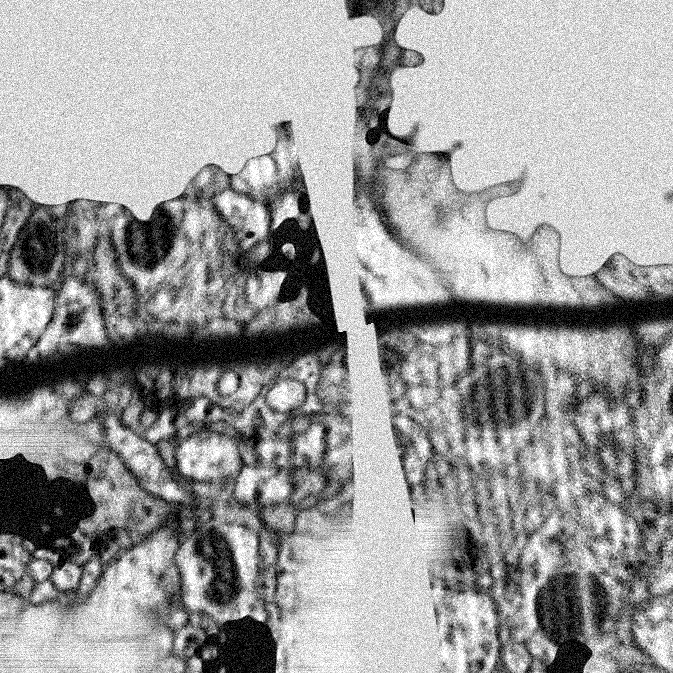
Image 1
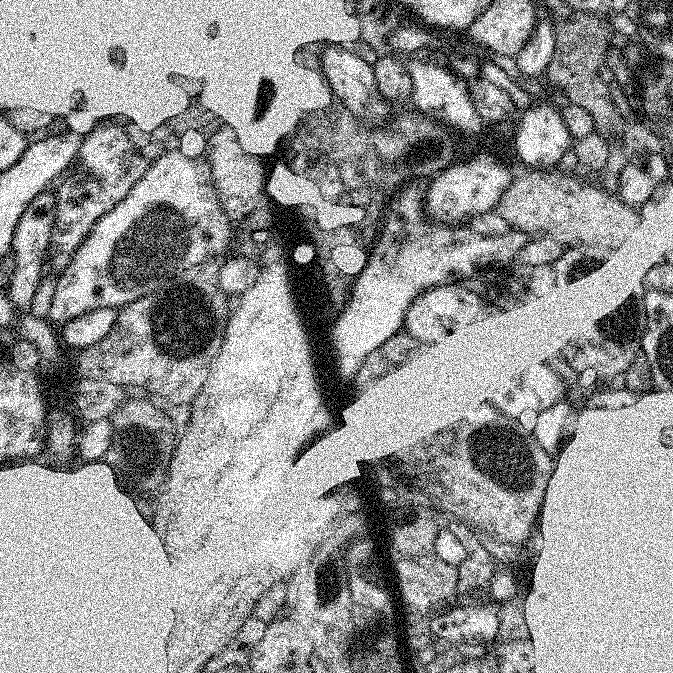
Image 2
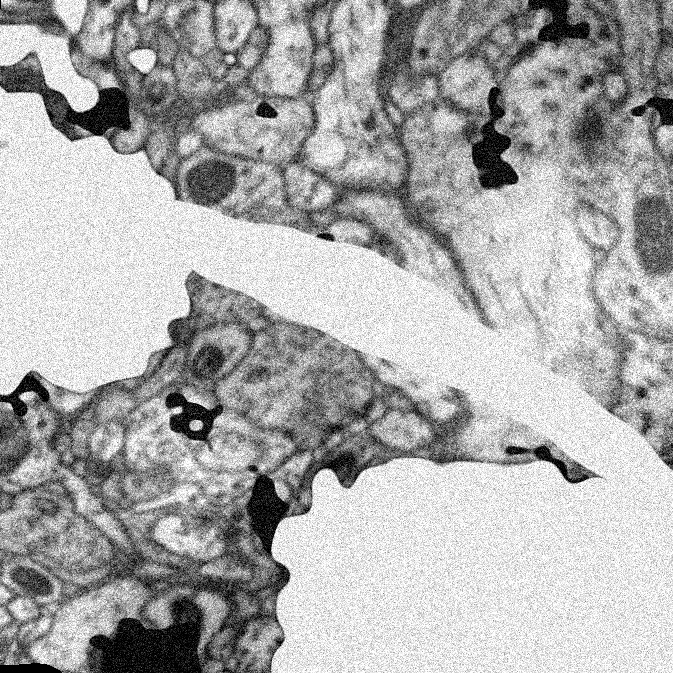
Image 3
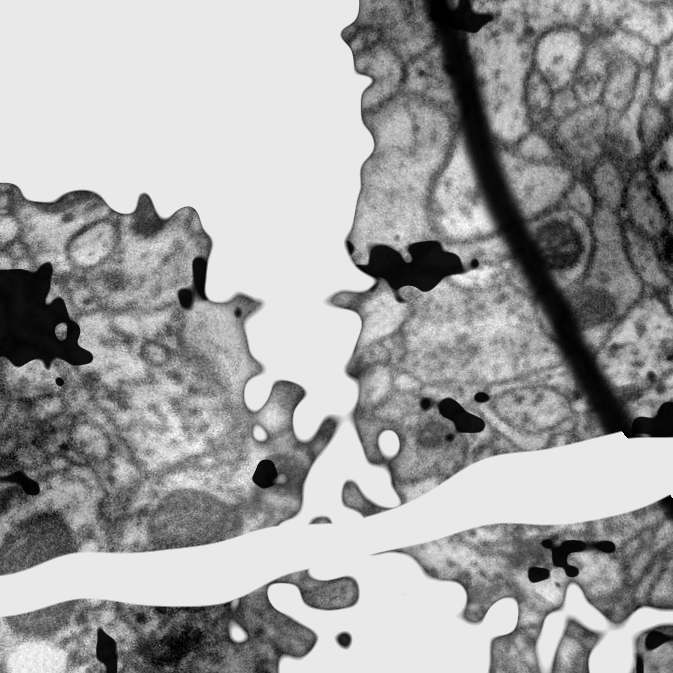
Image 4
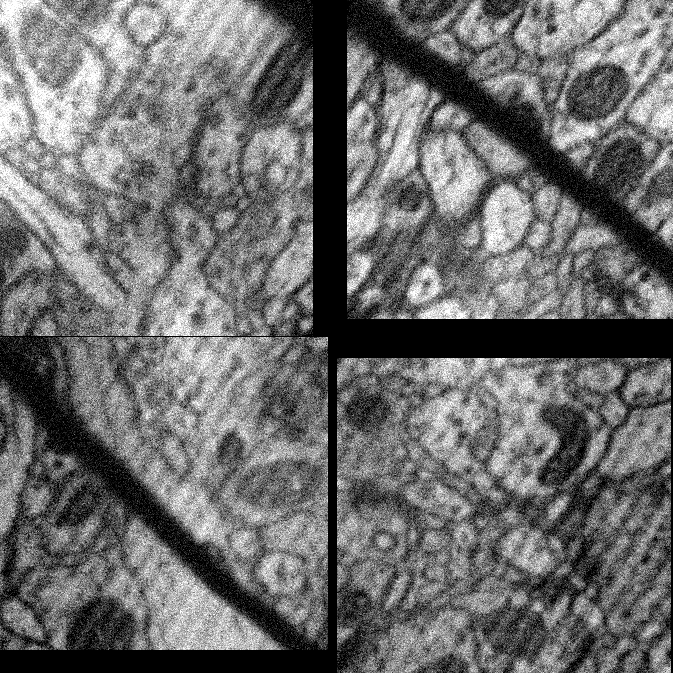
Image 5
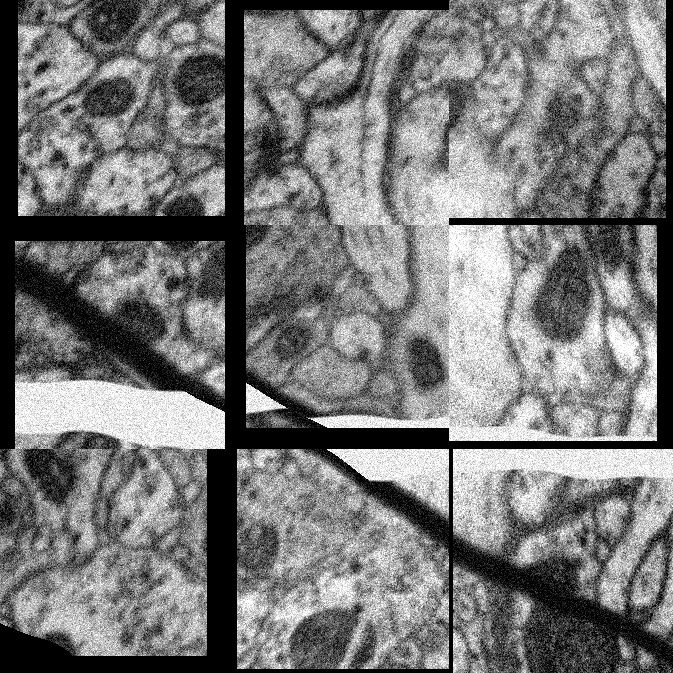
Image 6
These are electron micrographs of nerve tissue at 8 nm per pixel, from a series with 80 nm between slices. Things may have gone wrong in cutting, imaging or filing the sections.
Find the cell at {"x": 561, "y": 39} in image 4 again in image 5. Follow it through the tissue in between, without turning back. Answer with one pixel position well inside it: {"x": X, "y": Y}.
{"x": 507, "y": 214}

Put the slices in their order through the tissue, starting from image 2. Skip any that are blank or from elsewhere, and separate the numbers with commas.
2, 5, 6, 1, 3, 4

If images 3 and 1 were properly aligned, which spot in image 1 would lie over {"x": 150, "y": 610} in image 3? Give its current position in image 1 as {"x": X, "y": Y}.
{"x": 191, "y": 557}

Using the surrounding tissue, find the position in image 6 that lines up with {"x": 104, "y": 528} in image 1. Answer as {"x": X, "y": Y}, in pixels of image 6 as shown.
{"x": 31, "y": 333}

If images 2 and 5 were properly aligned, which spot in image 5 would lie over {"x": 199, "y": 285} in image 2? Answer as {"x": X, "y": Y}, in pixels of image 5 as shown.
{"x": 104, "y": 13}

